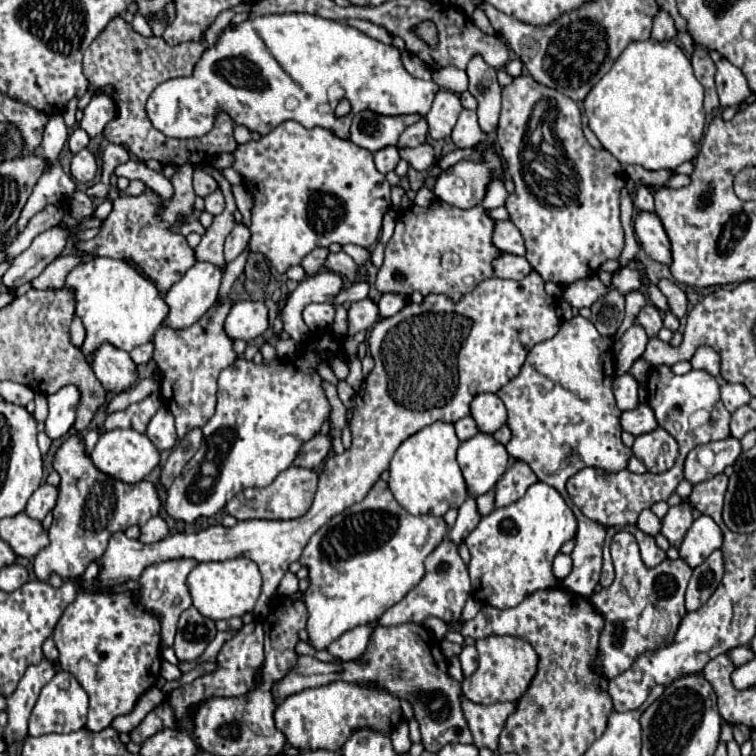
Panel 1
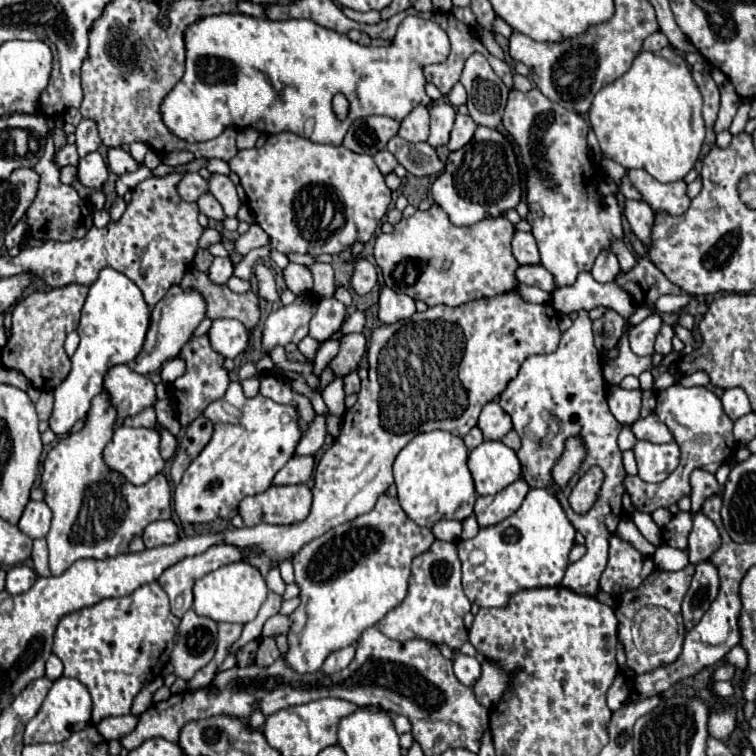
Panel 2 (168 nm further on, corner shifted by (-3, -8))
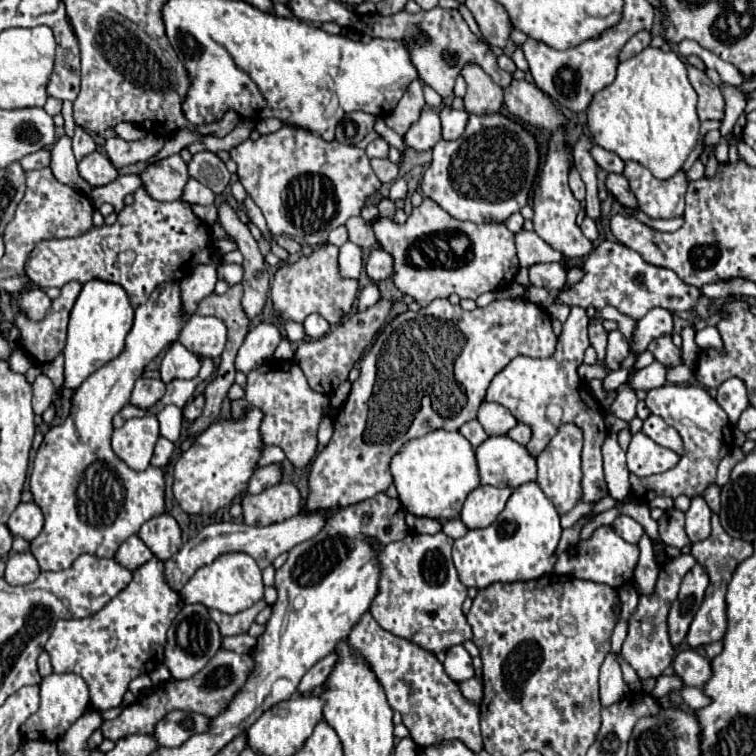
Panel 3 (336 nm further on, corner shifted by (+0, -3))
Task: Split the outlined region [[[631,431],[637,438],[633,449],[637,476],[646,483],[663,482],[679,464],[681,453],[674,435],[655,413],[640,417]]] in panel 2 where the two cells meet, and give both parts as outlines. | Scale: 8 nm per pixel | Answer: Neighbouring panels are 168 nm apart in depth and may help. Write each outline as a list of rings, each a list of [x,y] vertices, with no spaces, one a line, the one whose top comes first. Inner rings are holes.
[[[655,413],[641,418],[632,424],[632,433],[637,441],[646,440],[652,444],[668,444],[674,441],[674,435],[670,432],[668,426],[658,419]]]
[[[646,440],[636,441],[633,452],[637,462],[637,476],[646,483],[663,482],[676,470],[680,459],[678,444],[652,444]]]

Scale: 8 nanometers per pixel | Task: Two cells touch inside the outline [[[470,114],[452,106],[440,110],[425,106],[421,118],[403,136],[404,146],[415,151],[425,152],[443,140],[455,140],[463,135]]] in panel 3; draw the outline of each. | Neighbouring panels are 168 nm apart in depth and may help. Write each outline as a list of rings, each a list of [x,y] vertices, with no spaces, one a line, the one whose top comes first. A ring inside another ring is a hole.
[[[425,106],[421,112],[421,118],[409,128],[403,136],[404,146],[415,151],[425,152],[433,150],[433,147],[442,139],[442,126],[439,111]]]
[[[446,106],[440,108],[439,115],[443,140],[455,140],[463,135],[470,114],[467,114],[464,110],[457,110],[452,106]]]

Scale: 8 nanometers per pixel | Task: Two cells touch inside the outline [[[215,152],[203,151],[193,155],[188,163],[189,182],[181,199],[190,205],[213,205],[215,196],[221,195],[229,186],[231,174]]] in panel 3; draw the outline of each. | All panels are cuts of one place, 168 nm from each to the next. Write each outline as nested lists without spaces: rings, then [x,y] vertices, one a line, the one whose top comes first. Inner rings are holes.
[[[203,151],[193,155],[192,161],[188,163],[190,178],[199,181],[202,185],[209,187],[215,196],[221,195],[229,186],[231,174],[215,152]]]
[[[193,178],[189,179],[181,199],[187,201],[190,205],[213,205],[215,203],[215,194],[209,187],[202,185]]]

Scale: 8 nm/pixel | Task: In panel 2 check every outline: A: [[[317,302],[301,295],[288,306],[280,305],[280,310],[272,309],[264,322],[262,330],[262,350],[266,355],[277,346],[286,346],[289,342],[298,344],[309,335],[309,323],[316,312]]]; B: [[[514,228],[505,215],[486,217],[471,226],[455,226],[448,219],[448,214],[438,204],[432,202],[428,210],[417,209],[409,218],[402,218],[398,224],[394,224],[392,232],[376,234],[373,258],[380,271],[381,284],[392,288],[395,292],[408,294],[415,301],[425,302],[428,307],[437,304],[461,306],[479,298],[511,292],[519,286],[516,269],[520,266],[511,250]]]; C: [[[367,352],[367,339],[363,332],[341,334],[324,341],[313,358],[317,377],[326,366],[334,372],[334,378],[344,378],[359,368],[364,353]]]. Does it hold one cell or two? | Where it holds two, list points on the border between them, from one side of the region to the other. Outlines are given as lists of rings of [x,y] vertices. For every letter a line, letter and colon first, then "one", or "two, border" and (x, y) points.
A: one
B: one
C: two, border (335, 336), (338, 344), (337, 352), (327, 362), (327, 365)

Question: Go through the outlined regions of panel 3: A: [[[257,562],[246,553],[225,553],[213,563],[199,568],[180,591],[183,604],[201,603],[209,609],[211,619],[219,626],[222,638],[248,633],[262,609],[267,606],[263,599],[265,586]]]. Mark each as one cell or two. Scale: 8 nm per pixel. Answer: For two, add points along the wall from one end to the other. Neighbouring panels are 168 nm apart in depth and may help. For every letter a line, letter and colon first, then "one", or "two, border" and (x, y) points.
A: two, border (262, 599), (234, 614), (227, 614), (214, 608), (209, 610)

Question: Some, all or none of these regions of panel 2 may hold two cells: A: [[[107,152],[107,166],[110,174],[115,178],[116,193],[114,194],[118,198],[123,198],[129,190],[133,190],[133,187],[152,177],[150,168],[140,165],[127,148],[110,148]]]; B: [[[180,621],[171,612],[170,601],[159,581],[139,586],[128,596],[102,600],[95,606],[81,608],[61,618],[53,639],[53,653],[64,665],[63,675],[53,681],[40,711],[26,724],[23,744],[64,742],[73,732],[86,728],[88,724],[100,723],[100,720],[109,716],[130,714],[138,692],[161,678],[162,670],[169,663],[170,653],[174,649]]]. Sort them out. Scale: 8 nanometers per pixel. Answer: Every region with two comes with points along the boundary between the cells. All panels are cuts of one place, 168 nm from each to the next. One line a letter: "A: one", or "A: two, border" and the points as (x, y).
A: two, border (140, 167), (127, 173), (115, 178)
B: two, border (62, 675), (75, 677), (89, 692), (92, 702), (90, 711), (91, 722)

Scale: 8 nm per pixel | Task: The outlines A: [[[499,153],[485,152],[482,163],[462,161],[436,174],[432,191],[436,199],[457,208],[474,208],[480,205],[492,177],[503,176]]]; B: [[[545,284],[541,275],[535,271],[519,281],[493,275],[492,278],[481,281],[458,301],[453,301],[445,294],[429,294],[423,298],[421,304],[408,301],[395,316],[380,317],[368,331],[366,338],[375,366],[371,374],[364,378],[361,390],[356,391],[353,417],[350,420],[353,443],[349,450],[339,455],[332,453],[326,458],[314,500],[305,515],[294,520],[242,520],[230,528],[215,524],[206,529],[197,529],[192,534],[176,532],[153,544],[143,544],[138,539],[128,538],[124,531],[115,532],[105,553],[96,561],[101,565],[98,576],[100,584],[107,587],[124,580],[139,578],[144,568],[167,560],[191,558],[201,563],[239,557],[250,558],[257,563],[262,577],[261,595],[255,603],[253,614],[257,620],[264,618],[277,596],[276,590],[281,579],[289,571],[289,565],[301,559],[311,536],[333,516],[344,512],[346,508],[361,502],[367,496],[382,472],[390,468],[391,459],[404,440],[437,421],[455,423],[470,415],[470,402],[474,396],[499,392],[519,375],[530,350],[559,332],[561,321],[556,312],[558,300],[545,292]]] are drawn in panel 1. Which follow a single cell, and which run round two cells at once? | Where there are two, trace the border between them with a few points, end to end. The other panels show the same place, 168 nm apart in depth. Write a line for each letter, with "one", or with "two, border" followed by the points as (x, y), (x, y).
A: one
B: one

